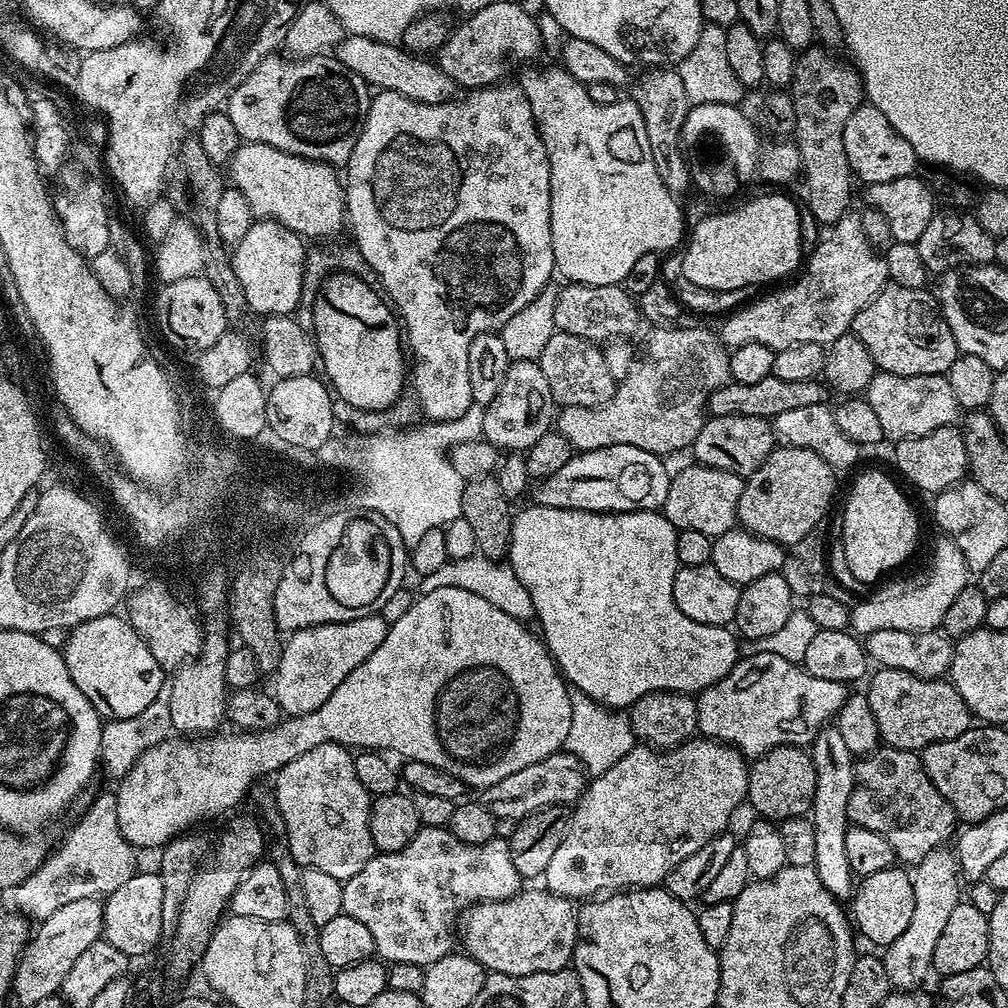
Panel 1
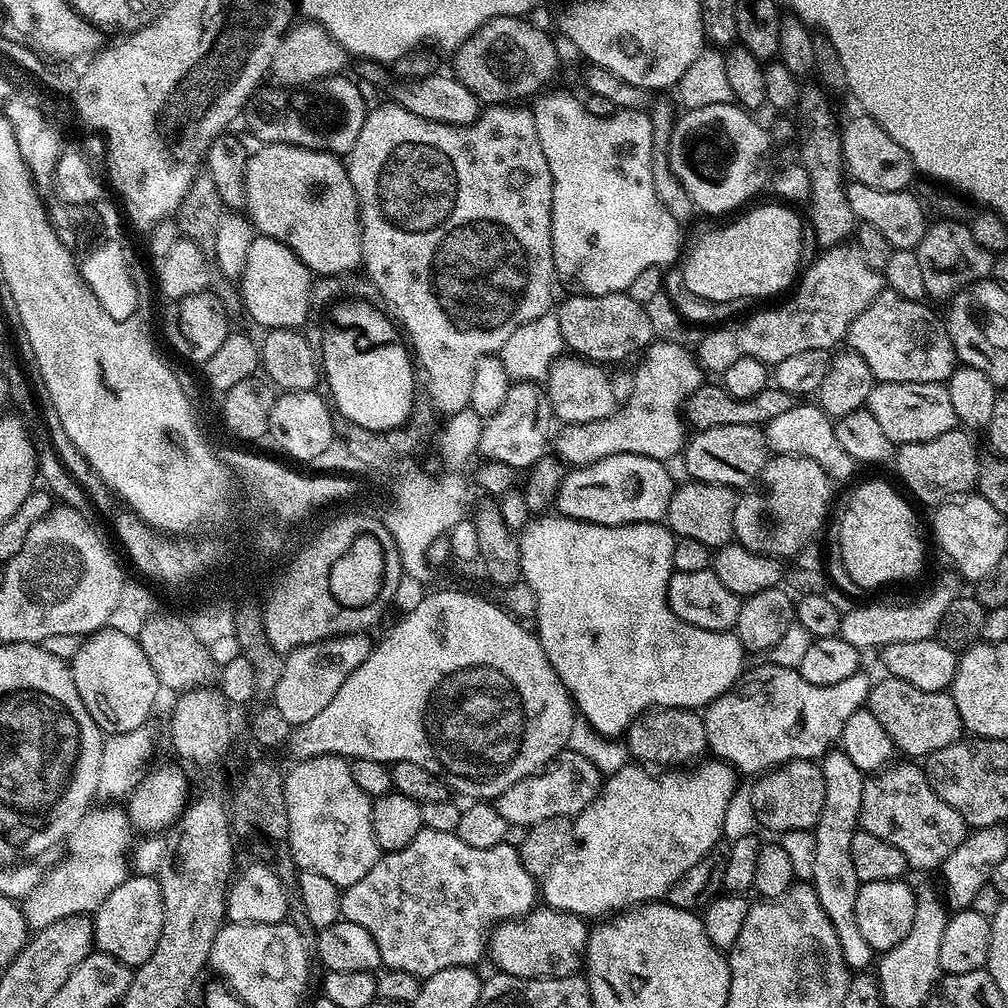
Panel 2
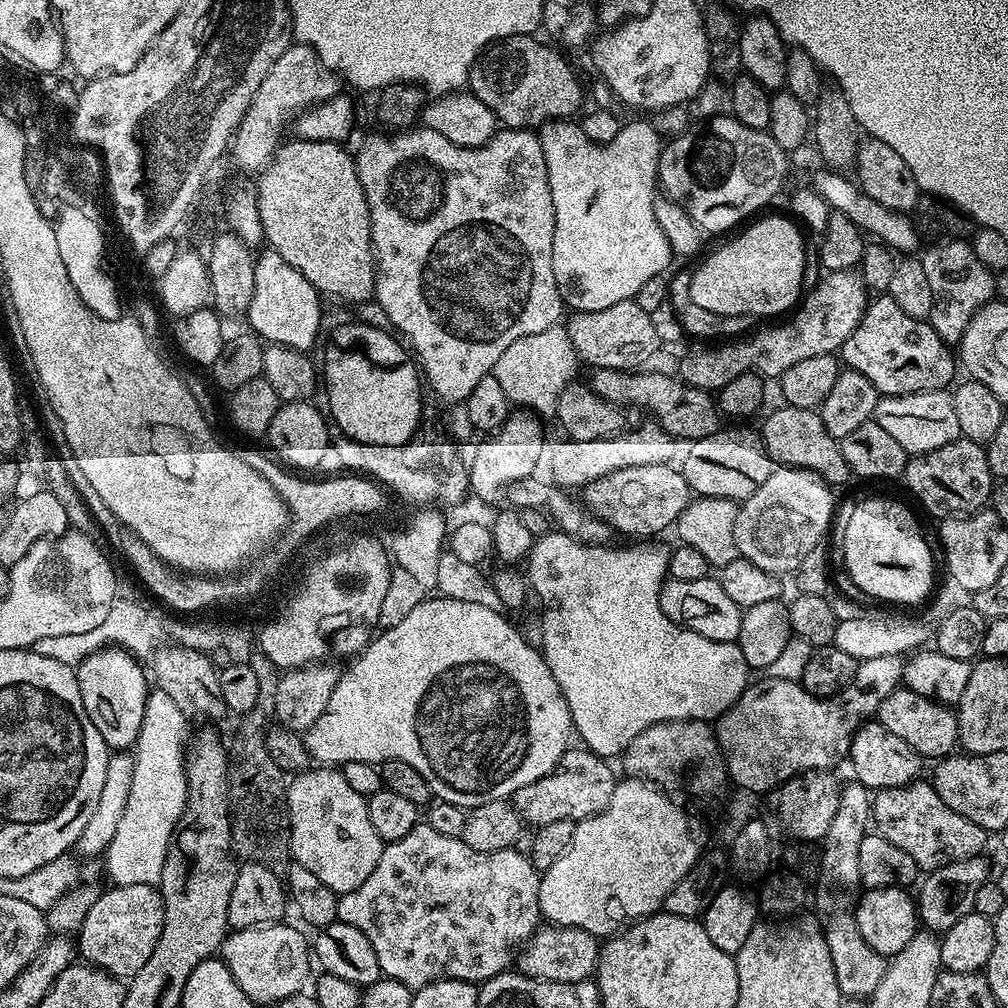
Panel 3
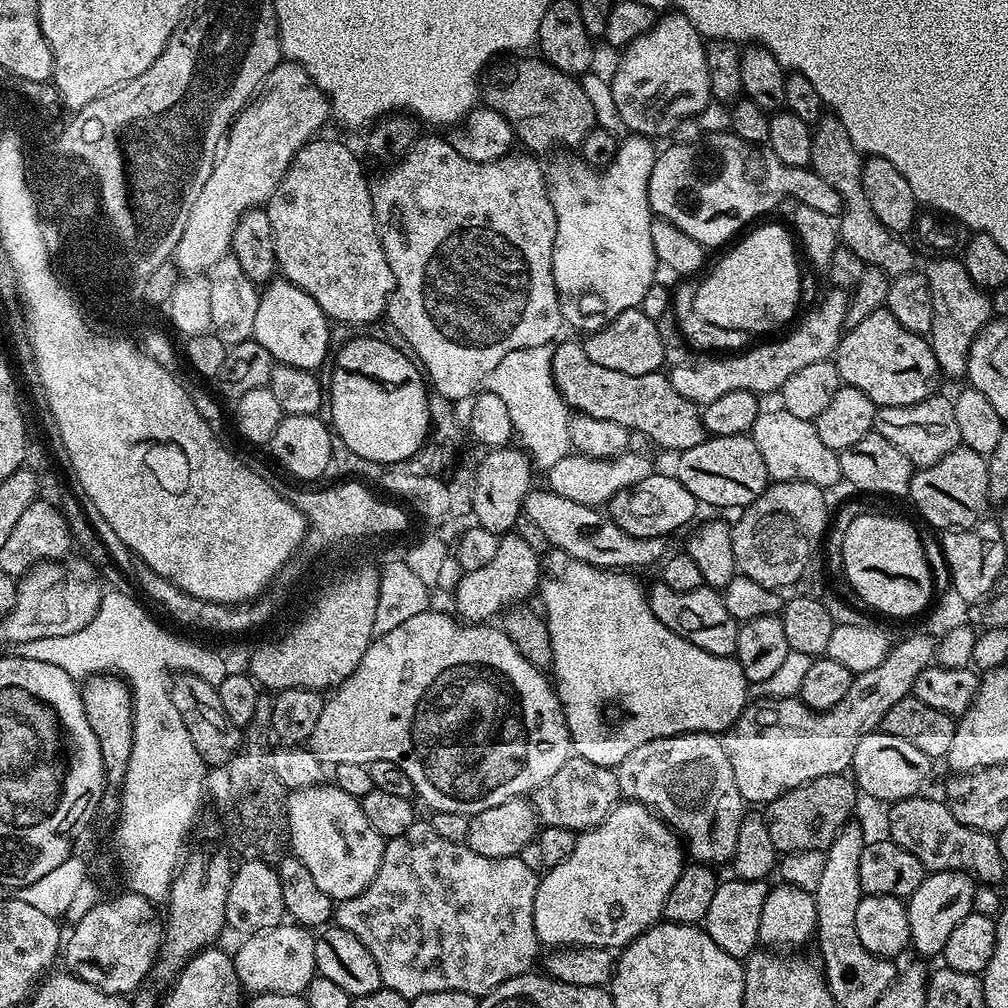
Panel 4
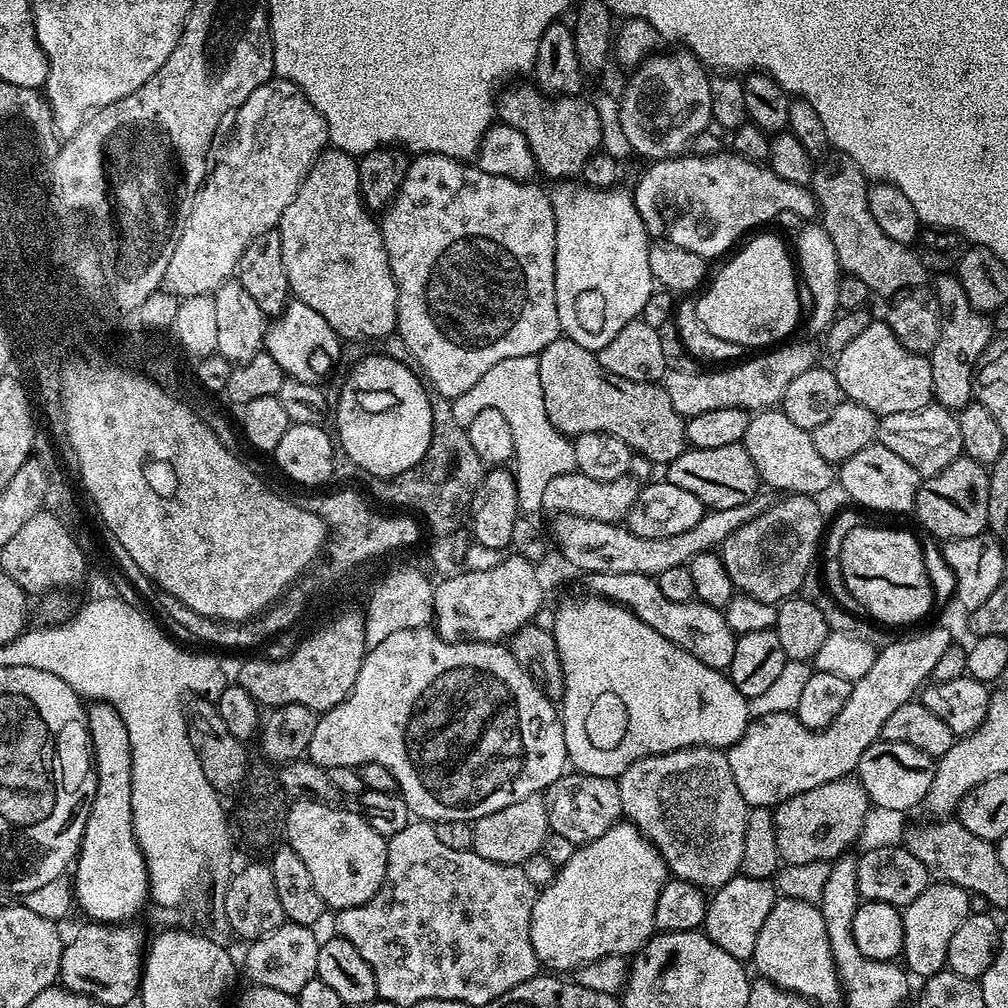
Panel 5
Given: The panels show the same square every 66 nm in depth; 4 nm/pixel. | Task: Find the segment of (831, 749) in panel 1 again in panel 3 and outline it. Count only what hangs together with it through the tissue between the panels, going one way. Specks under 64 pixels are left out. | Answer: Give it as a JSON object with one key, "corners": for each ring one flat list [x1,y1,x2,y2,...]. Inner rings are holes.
{"corners":[[855,782,845,783,840,789,840,797,836,800,834,818,830,818,830,826,826,830,820,852,820,873,816,876,816,909,814,915,820,922,826,946,830,946,830,962,834,962,834,978,838,978,838,990,844,998,868,998,882,982,884,971,888,969,888,960,882,954,870,950,866,946,866,938,858,931,856,921,856,903,862,895,862,885,858,874,858,849,862,846,862,838,869,835,872,801,869,789]]}

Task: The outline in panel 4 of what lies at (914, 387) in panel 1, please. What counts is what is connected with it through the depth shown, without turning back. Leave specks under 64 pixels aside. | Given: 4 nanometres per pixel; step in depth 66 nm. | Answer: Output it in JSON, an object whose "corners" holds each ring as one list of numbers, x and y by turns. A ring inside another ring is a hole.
{"corners":[[941,394,927,396,922,402,910,406,886,406,876,409,874,430,886,442,894,442,906,458,917,468,922,469,938,462,946,454,961,447,959,428,955,417,955,406,951,399]]}

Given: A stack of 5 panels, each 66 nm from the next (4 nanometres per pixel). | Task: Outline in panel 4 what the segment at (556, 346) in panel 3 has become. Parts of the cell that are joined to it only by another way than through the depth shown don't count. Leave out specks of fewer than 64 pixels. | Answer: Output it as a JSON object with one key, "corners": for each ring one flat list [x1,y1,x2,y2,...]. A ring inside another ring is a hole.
{"corners":[[543,344,510,350,510,354,506,354,494,370,490,370,486,381,487,391,498,394,506,410,510,410,513,433,518,440,520,436,524,452,531,457,531,463,541,470,553,468,563,456,569,455,572,448,568,429,570,408,552,377,553,349,552,344]]}

